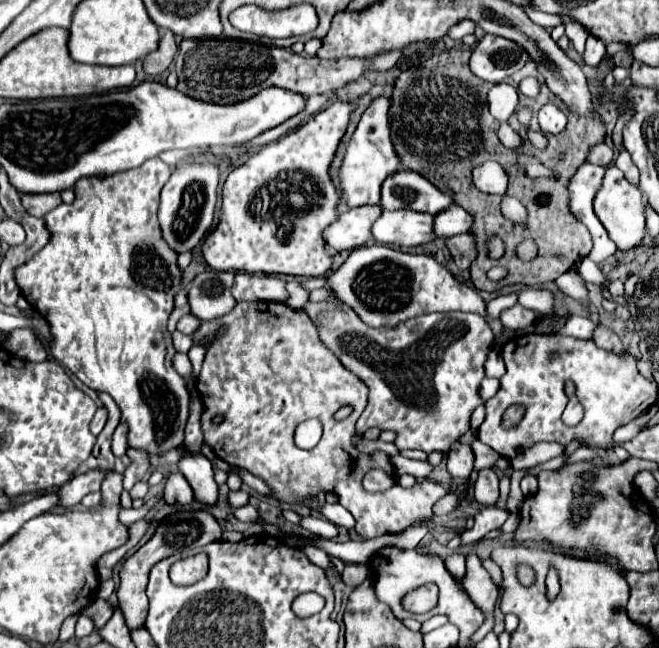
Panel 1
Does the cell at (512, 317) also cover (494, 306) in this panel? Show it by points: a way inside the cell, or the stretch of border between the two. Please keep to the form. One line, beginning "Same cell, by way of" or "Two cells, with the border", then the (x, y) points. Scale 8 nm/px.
Two cells, with the border (499, 317), (500, 313), (503, 310), (506, 310), (507, 308), (512, 308), (513, 306), (515, 306), (515, 304), (518, 303)

